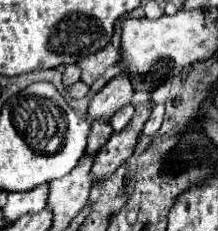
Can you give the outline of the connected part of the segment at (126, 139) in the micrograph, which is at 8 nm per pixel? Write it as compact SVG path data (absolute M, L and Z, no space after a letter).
M153 101L137 105L129 125L123 131L113 133L109 137L109 141L99 149L99 153L95 157L95 177L101 179L101 177L113 173L133 155L133 149L137 145L137 137L151 115L151 109L153 109Z

